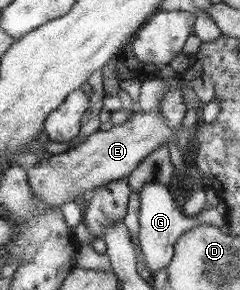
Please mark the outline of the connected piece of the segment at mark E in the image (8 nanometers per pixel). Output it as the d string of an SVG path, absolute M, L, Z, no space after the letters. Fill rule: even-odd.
M130 111L130 117L121 124L113 125L105 131L98 129L90 133L82 142L78 142L65 152L51 155L48 162L37 163L34 168L29 169L27 175L37 197L51 209L58 209L61 204L85 198L96 187L128 176L136 170L139 162L145 159L150 151L165 147L168 141L176 143L184 162L192 137L191 129L182 129L182 126L178 127L177 131L172 131L160 111Z

